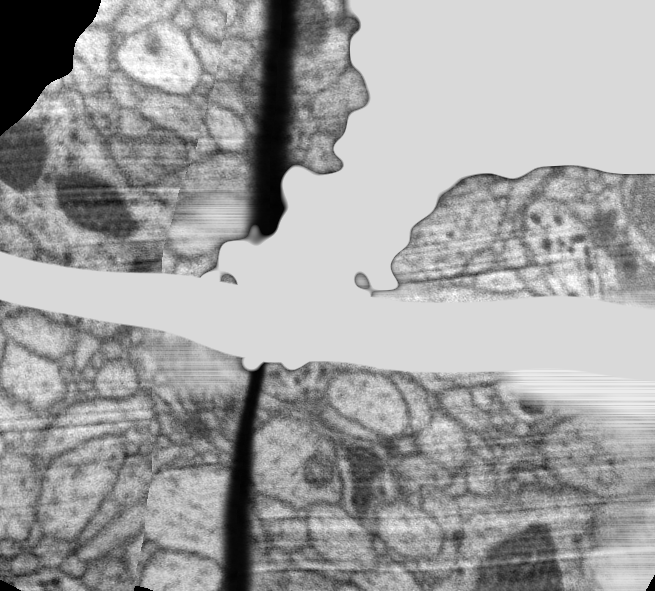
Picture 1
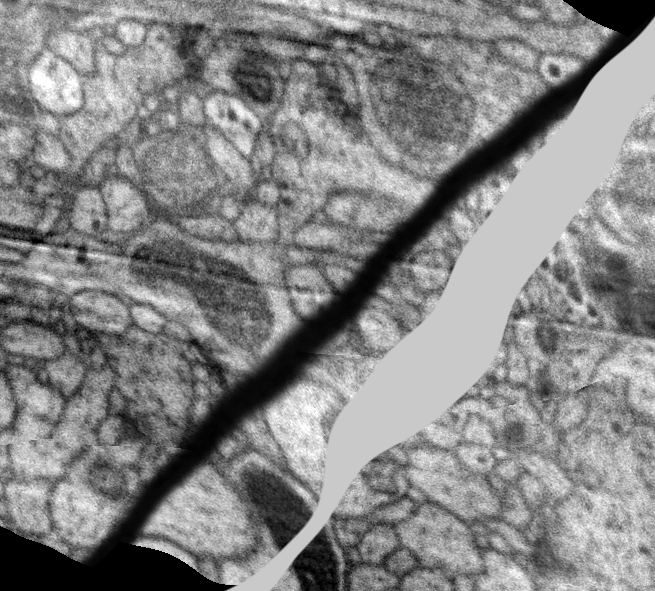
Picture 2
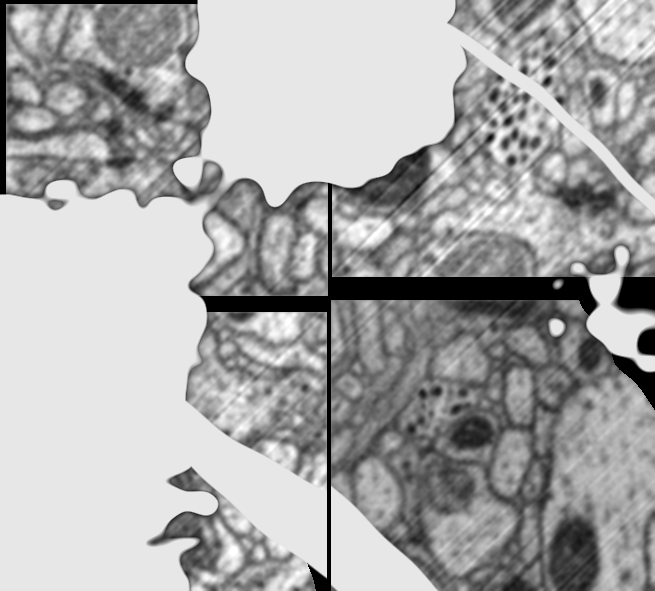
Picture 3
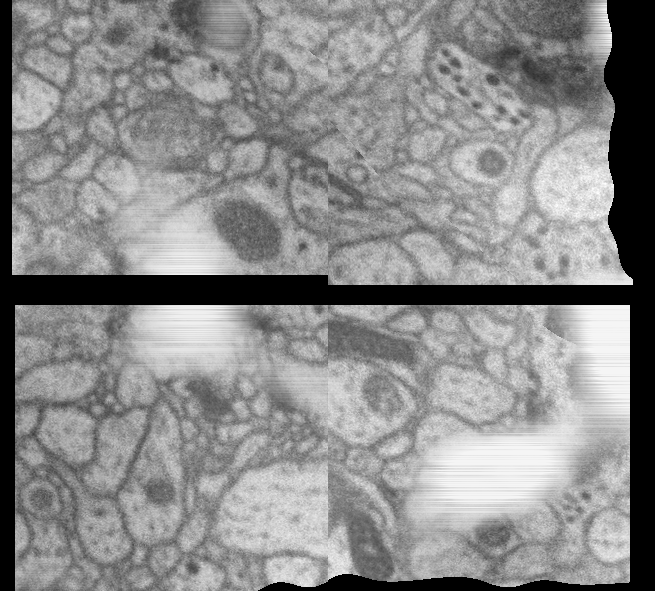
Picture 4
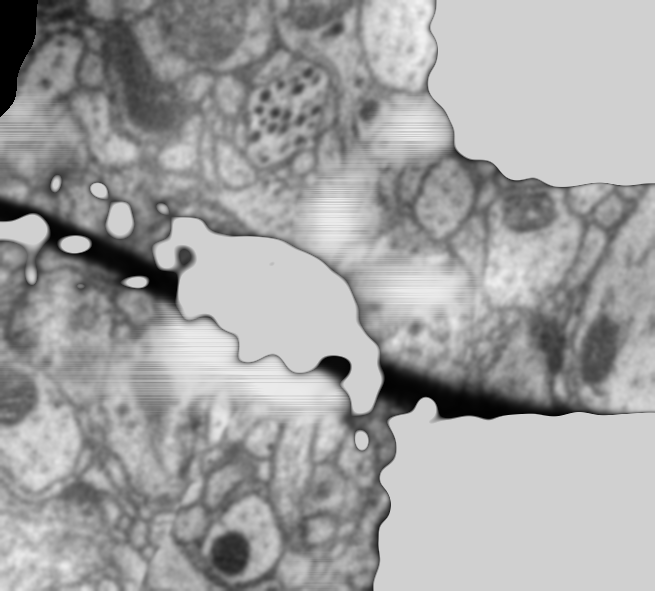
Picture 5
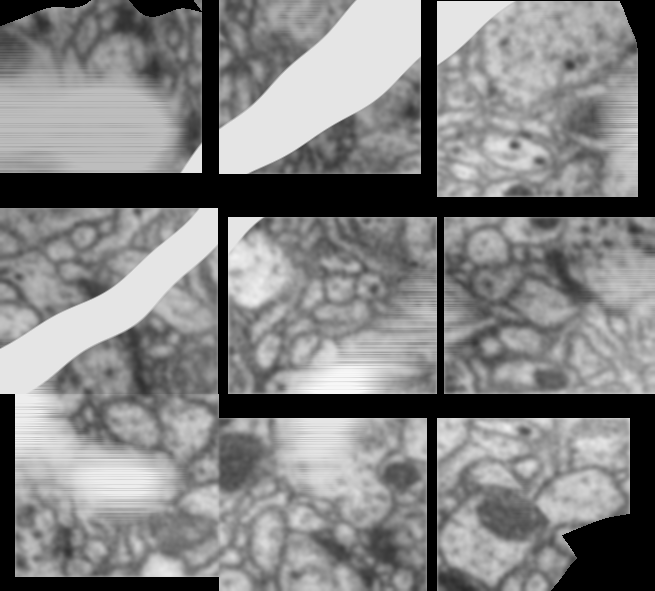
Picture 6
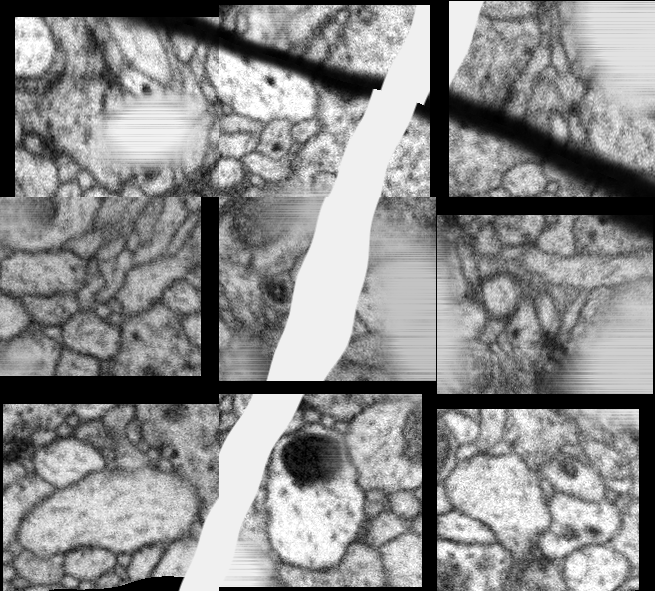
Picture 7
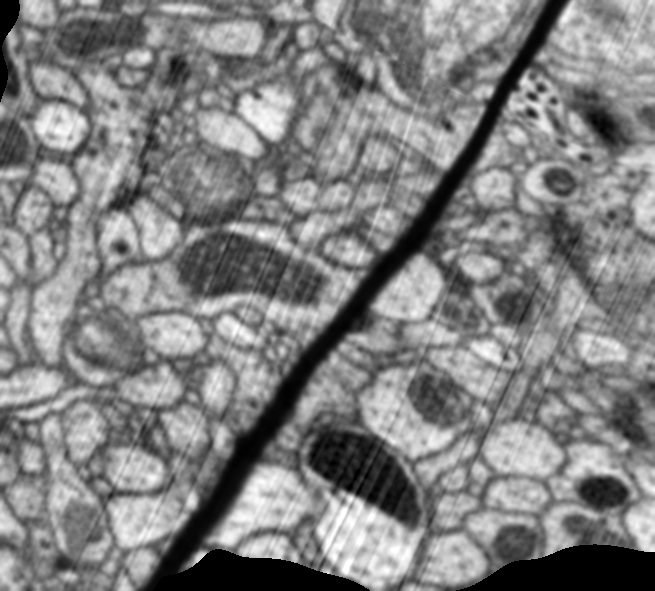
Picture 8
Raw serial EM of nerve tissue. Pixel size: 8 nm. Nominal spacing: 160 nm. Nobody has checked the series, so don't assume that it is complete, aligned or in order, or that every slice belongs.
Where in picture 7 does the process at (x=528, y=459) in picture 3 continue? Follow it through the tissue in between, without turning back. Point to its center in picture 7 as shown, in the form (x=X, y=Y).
(x=504, y=492)

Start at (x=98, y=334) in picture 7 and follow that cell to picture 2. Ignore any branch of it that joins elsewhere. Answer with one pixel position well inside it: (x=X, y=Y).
(x=27, y=339)

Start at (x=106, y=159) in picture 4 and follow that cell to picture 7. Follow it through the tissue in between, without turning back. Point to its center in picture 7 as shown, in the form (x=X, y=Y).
(x=68, y=200)

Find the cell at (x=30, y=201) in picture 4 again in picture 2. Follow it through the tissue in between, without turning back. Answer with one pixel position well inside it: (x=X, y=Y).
(x=15, y=208)

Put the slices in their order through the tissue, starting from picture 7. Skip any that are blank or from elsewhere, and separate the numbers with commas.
7, 6, 8, 2, 4, 1, 5, 3

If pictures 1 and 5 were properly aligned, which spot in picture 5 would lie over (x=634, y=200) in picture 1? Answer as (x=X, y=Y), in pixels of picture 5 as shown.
(x=212, y=66)

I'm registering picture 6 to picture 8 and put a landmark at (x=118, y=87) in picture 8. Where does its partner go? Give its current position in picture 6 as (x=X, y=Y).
(x=65, y=279)

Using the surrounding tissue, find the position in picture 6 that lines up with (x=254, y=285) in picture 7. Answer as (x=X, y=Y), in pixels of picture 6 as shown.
(x=366, y=481)

